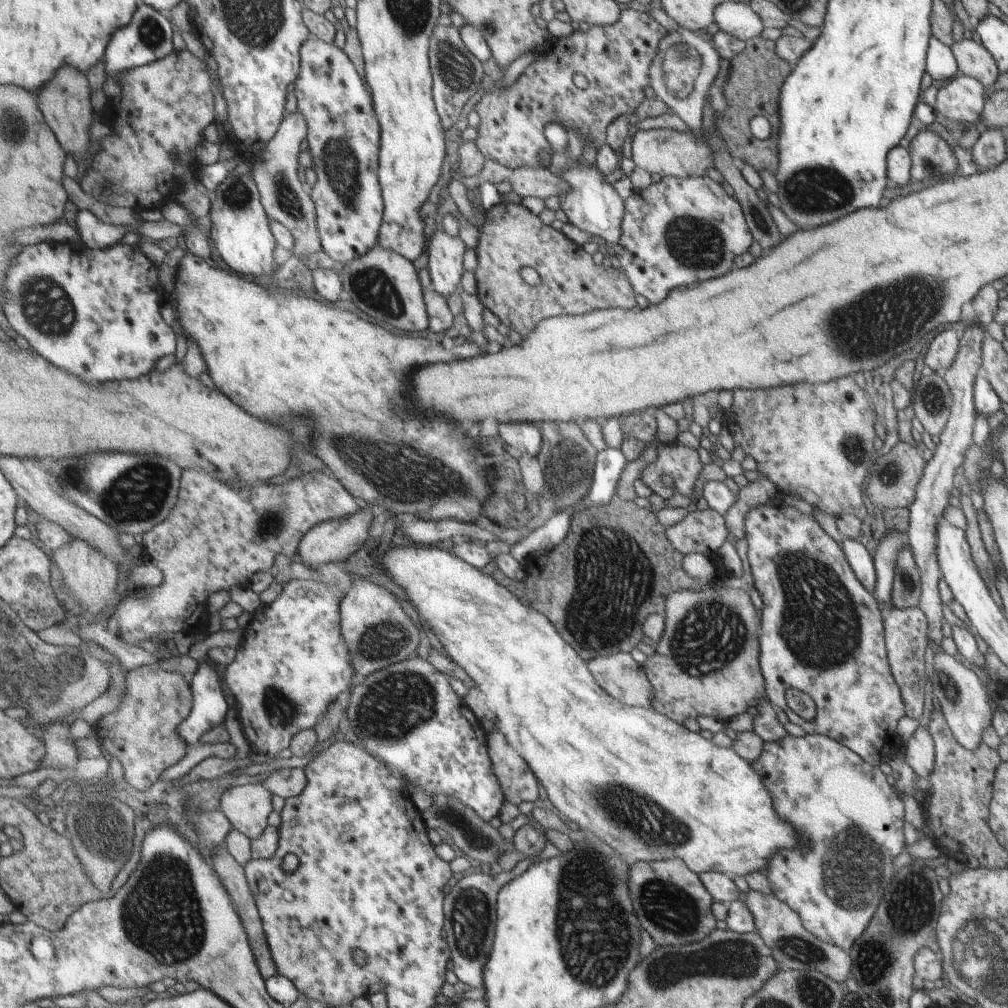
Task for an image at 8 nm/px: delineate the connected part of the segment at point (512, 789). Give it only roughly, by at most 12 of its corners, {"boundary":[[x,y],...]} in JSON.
{"boundary":[[497,728],[488,749],[504,800],[537,798],[537,781]]}

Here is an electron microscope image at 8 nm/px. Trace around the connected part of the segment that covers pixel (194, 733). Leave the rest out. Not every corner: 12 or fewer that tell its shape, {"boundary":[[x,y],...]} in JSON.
{"boundary":[[200,663],[190,687],[193,708],[177,728],[189,746],[230,708],[217,663]]}

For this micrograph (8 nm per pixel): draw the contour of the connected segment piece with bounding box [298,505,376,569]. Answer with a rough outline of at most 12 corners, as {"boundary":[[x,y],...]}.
{"boundary":[[375,508],[317,523],[298,550],[307,568],[339,562],[365,542]]}

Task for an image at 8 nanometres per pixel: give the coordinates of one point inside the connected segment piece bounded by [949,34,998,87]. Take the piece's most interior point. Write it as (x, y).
(973, 60)

